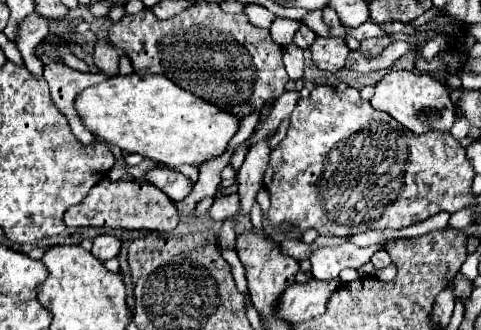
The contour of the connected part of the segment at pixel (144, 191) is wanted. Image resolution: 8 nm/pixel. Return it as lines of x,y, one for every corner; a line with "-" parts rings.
108,176
96,182
92,190
86,194
84,202
78,202
64,214
66,226
112,226
126,230
156,230
156,232
172,232
180,218
176,204
156,186
144,180
116,180
112,182

